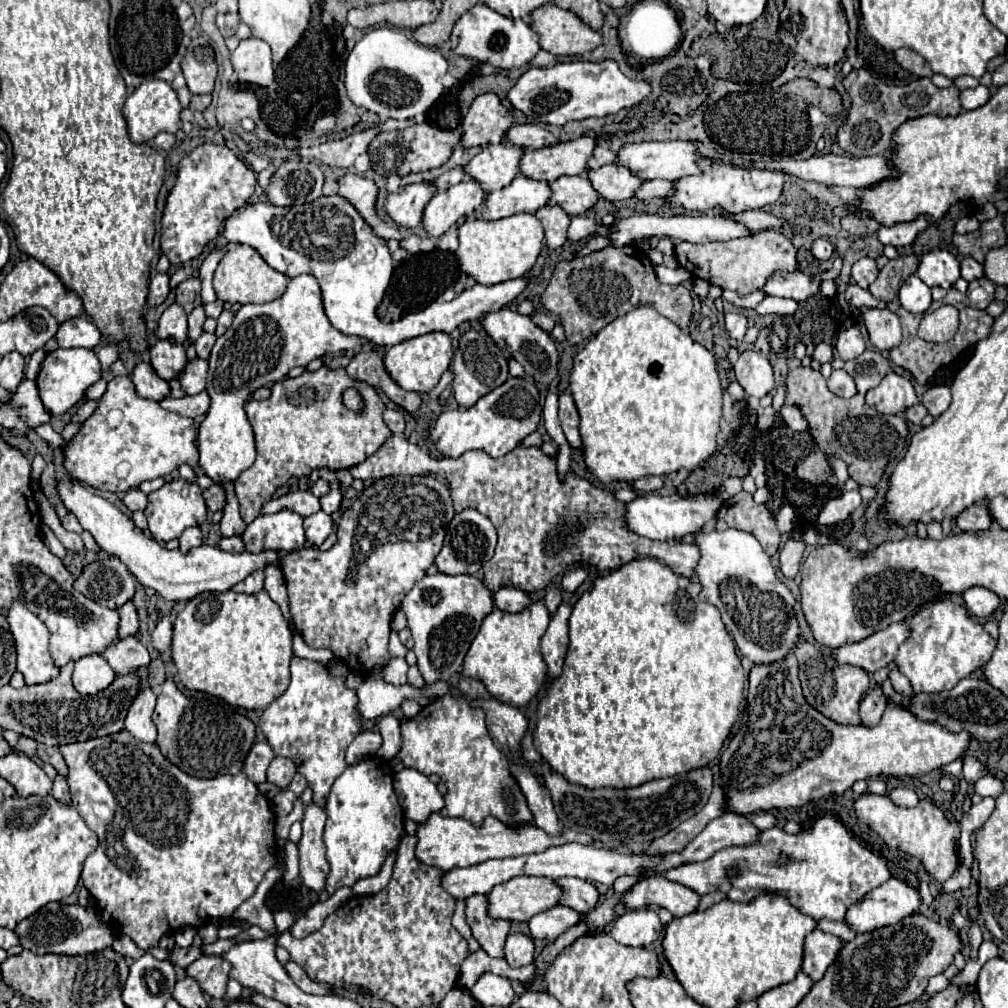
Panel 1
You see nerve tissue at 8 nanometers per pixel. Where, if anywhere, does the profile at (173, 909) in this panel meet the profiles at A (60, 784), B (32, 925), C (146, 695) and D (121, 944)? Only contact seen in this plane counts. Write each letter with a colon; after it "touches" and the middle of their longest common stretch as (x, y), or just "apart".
A: touches (69, 789)
B: touches (103, 921)
C: touches (136, 738)
D: touches (131, 940)

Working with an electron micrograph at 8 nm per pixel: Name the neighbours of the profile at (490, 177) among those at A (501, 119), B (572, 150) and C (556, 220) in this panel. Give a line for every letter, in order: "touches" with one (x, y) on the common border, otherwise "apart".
A: touches (493, 144)
B: touches (518, 163)
C: apart

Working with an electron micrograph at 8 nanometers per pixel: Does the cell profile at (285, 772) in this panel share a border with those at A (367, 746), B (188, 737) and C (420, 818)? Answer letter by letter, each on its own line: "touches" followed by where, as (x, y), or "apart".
A: apart
B: apart
C: apart

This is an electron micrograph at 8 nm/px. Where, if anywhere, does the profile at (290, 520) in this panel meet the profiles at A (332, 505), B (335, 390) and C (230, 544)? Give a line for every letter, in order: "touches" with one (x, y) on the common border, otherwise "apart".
A: apart
B: touches (253, 519)
C: touches (244, 542)

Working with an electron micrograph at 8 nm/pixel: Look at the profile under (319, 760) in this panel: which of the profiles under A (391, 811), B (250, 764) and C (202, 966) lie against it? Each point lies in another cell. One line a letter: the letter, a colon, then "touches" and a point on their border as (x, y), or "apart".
A: touches (332, 784)
B: touches (271, 746)
C: apart

